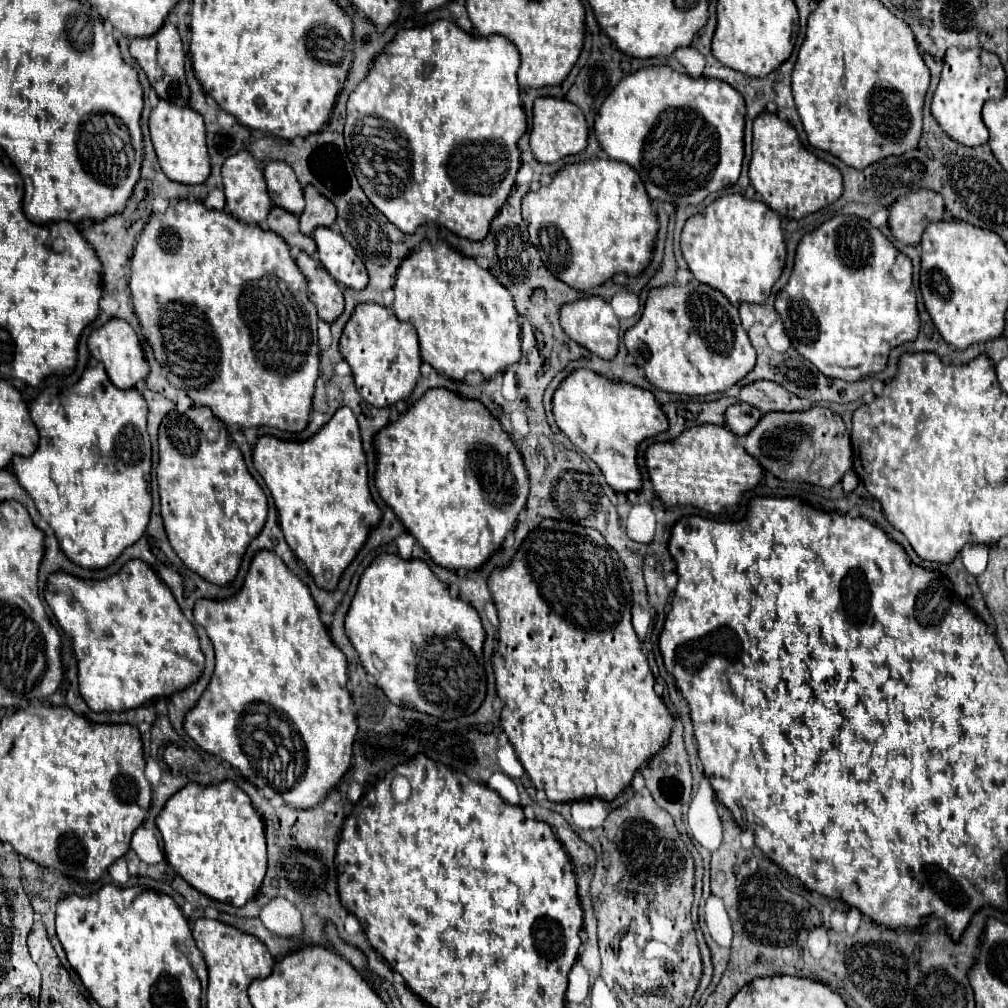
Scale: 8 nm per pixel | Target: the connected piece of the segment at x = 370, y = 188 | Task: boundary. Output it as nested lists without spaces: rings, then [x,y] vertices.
[[[438,20],[422,28],[400,30],[396,38],[392,40],[388,52],[382,52],[380,56],[376,56],[368,76],[358,84],[358,88],[350,94],[350,100],[348,100],[348,116],[346,116],[346,126],[344,126],[346,152],[350,160],[354,162],[358,184],[362,186],[368,200],[404,234],[414,234],[418,226],[422,224],[438,224],[454,232],[460,238],[468,238],[468,240],[486,238],[486,232],[490,230],[490,220],[494,220],[494,216],[498,214],[498,208],[502,208],[502,204],[508,200],[516,182],[516,174],[522,166],[518,140],[526,132],[528,120],[520,102],[520,86],[516,80],[518,68],[520,68],[520,54],[518,54],[518,48],[508,38],[472,36],[450,20]]]

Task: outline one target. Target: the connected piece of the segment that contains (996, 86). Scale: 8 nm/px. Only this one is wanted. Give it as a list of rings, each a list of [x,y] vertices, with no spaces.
[[[950,48],[944,58],[944,70],[940,84],[932,98],[932,114],[944,132],[964,144],[964,146],[982,146],[988,142],[988,128],[982,122],[982,106],[986,100],[1002,98],[1006,94],[1006,72],[1000,64],[1000,58],[984,48]]]

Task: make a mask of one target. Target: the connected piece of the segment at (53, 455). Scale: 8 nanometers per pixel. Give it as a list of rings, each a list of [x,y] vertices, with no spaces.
[[[94,362],[74,386],[62,388],[62,392],[44,390],[30,404],[30,416],[38,424],[40,444],[28,458],[14,456],[12,468],[18,482],[34,500],[40,516],[52,526],[60,548],[74,564],[90,570],[108,568],[124,548],[142,538],[150,520],[152,444],[146,426],[146,400],[136,388],[114,388],[102,364]]]

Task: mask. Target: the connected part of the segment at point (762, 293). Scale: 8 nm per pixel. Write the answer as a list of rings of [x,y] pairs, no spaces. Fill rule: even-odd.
[[[742,194],[722,196],[714,200],[704,212],[686,220],[686,226],[682,230],[682,254],[694,278],[726,294],[734,306],[740,306],[742,302],[762,304],[766,302],[772,286],[776,284],[786,266],[786,244],[780,216],[760,200],[748,200]]]

